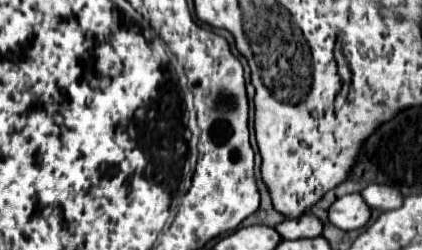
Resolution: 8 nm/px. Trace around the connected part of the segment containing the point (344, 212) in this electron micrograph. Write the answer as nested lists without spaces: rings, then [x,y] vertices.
[[[360,193],[344,195],[330,207],[330,221],[342,231],[362,229],[370,221],[370,215],[372,209],[360,197]]]

